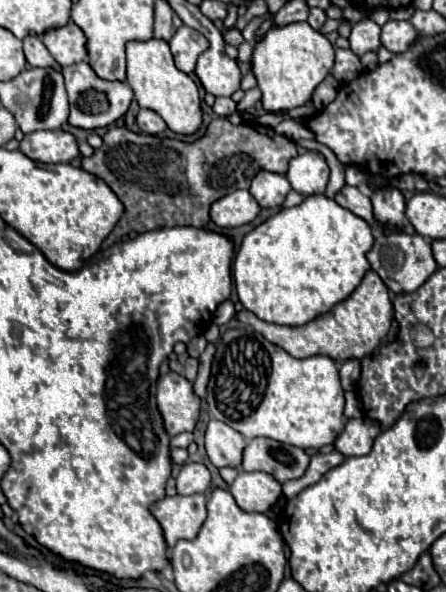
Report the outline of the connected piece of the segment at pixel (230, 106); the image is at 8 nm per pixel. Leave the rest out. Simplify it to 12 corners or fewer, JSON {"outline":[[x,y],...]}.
{"outline":[[217,97],[213,111],[219,117],[229,117],[237,111],[231,97]]}

